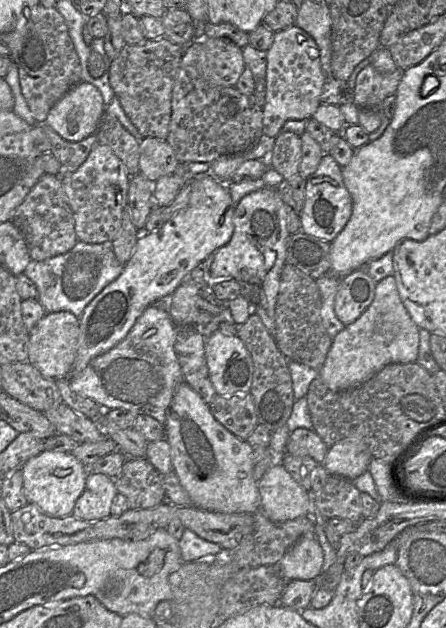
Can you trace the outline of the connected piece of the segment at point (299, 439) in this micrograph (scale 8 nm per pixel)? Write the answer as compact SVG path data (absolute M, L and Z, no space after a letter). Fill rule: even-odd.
M297 428L289 435L286 453L294 456L310 456L318 464L322 464L329 450L329 446L314 431Z

